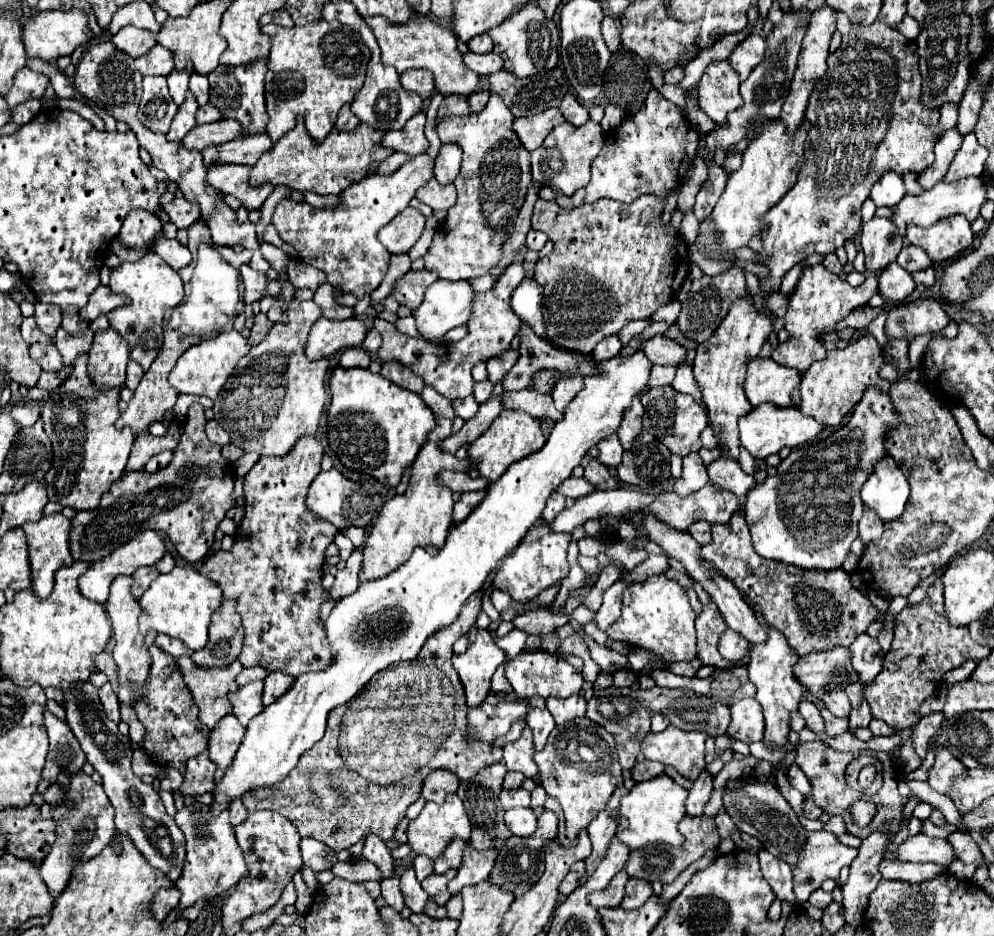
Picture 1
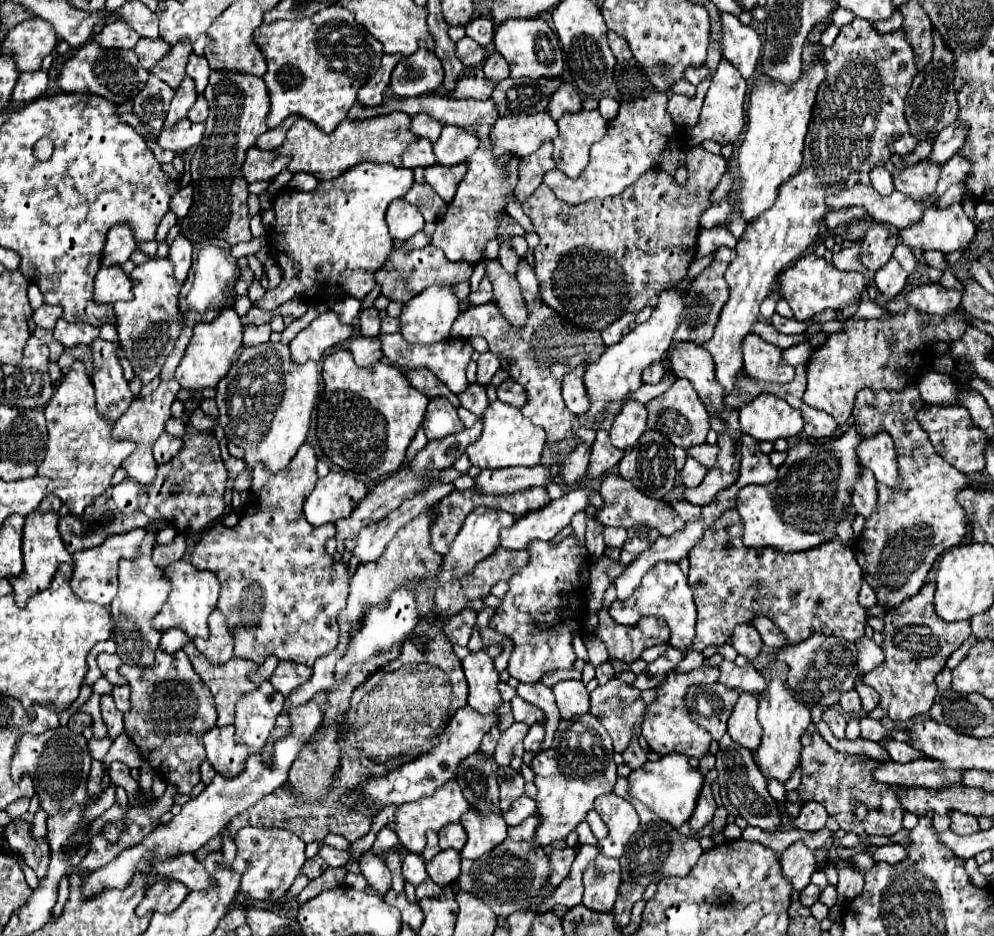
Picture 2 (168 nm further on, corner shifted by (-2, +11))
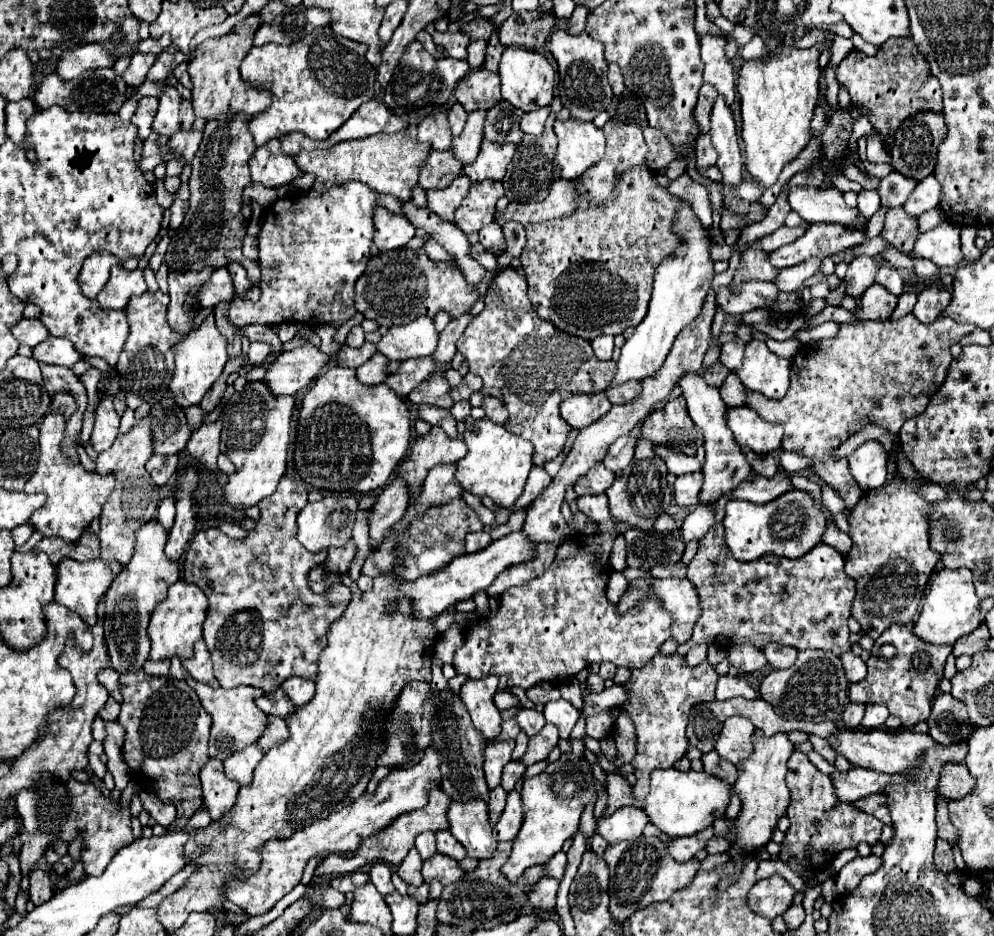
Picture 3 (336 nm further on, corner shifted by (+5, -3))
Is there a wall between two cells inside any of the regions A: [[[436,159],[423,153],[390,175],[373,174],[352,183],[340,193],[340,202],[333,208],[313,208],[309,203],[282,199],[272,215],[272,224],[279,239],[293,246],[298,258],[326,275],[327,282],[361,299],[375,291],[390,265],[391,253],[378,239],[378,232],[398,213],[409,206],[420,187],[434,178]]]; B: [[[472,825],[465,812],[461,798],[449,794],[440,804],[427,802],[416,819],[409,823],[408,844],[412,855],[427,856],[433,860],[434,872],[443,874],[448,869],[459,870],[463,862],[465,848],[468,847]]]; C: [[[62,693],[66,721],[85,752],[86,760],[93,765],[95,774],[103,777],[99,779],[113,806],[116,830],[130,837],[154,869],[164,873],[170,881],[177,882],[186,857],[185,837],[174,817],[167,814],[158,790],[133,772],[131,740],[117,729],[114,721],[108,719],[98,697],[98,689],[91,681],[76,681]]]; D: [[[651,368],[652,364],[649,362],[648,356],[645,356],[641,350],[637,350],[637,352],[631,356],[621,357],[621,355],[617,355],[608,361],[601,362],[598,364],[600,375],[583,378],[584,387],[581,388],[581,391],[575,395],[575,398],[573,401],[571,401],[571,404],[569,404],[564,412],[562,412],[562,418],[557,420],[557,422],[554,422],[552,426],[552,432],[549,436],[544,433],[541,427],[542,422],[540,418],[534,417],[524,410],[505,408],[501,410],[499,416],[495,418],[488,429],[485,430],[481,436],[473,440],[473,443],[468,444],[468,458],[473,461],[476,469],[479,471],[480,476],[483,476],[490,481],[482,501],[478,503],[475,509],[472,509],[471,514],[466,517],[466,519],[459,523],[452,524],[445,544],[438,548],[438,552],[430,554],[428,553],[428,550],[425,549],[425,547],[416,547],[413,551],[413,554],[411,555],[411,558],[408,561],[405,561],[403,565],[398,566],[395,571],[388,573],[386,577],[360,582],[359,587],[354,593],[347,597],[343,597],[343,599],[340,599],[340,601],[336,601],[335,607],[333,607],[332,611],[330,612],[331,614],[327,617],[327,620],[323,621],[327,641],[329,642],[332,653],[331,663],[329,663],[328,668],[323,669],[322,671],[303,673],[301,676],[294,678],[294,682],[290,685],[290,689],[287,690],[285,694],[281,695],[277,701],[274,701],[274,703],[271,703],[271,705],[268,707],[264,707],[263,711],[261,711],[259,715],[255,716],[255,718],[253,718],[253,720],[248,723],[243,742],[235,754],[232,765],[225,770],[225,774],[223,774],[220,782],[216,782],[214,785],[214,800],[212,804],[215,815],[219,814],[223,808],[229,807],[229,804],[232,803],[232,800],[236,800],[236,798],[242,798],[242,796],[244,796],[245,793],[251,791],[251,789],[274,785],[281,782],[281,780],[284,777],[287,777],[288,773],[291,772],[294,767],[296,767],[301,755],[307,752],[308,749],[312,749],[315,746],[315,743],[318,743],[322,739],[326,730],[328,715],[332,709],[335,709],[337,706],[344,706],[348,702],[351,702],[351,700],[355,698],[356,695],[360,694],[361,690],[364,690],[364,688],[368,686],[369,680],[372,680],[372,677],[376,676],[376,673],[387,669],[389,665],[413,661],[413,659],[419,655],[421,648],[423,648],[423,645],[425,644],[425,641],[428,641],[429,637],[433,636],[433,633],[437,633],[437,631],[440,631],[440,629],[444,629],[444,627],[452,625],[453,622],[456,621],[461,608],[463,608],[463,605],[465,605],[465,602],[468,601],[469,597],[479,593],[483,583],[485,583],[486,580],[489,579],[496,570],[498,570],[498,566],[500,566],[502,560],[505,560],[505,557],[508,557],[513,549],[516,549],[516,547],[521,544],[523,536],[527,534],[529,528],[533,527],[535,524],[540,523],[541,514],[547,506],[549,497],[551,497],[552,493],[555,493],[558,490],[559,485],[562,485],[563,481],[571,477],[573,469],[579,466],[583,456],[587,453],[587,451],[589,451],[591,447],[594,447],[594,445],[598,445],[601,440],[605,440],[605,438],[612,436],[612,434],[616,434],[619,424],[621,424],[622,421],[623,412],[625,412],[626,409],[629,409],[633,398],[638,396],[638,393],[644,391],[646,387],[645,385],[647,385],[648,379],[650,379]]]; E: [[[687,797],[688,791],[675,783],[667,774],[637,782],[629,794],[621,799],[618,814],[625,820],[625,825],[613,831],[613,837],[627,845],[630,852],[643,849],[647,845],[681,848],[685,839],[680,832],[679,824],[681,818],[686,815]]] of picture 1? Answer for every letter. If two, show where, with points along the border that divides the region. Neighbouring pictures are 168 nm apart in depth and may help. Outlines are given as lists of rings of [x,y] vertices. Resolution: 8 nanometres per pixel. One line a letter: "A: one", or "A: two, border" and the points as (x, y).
A: one
B: two, border (467, 842), (456, 837), (433, 860)
C: one
D: two, border (548, 436), (539, 448), (513, 462), (496, 479), (490, 482)
E: one

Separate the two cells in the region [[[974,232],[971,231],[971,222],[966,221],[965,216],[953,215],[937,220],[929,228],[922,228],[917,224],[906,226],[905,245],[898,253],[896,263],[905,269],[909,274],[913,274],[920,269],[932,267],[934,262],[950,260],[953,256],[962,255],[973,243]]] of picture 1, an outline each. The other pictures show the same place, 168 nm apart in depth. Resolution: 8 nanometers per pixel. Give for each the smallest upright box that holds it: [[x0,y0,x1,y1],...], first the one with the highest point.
[[905,215,973,263],[896,243,934,274]]

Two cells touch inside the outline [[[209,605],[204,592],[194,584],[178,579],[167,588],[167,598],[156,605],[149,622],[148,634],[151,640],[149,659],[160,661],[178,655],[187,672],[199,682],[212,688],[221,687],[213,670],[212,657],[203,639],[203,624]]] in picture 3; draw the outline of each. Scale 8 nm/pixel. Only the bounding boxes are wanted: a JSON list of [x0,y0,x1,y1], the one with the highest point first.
[[148,579,209,661],[181,639,221,688]]

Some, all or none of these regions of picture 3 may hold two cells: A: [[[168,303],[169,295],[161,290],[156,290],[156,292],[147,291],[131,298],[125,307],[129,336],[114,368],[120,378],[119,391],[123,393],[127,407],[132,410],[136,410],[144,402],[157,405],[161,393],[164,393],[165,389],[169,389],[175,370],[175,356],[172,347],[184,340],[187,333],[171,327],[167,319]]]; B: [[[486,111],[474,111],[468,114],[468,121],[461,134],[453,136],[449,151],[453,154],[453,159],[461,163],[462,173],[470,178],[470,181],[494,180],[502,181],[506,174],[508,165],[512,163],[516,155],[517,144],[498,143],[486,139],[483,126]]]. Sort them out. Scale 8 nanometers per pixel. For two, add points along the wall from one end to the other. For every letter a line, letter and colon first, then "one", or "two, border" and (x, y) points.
A: one
B: two, border (484, 136), (481, 139), (478, 153), (473, 161), (462, 167)

